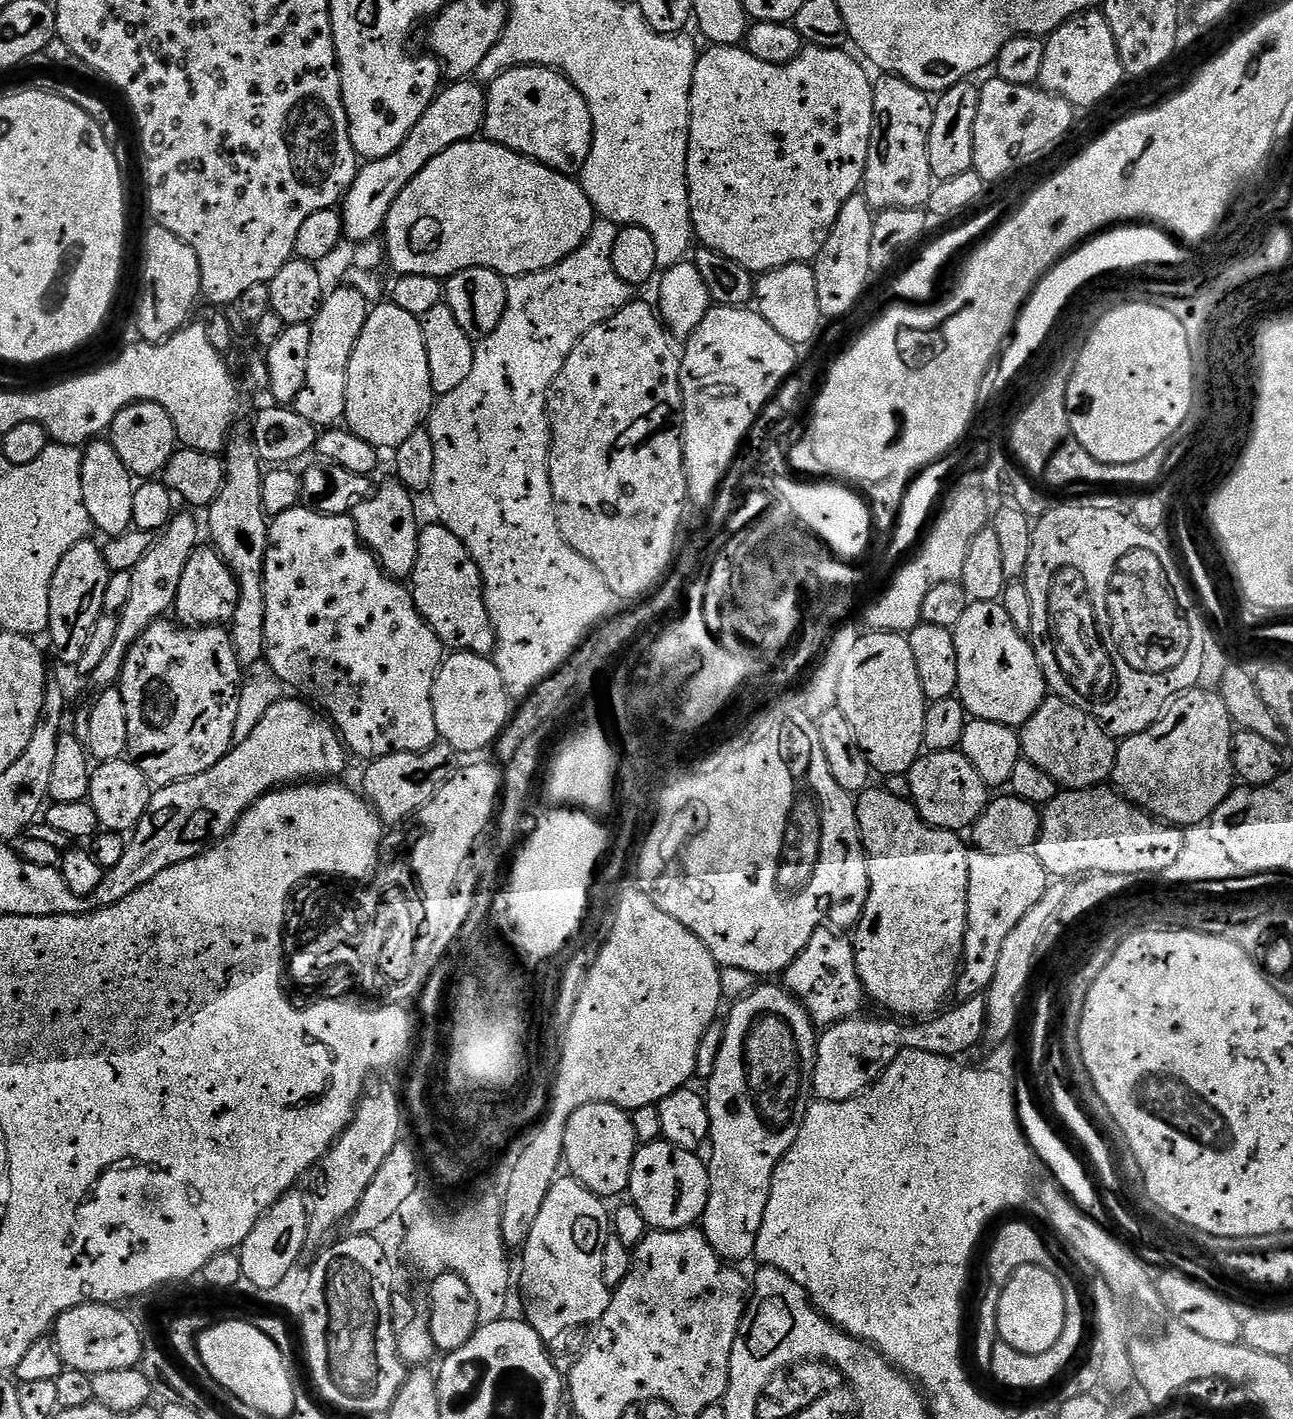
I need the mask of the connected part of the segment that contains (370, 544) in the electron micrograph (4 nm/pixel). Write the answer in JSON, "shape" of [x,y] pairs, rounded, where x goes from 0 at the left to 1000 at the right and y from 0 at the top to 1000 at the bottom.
{"shape":[[[301,337],[297,342],[292,343],[287,350],[283,350],[271,362],[278,381],[288,388],[295,400],[304,407],[318,407],[320,396],[323,396],[323,379],[326,367],[322,367],[322,355],[319,347],[305,337]]]}

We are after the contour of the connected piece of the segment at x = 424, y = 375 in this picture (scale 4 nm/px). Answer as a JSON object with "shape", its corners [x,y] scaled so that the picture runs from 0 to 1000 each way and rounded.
{"shape":[[[297,213],[297,214],[292,215],[292,217],[290,215],[283,224],[283,230],[280,230],[280,235],[274,244],[274,249],[271,249],[271,261],[268,266],[268,289],[266,290],[266,296],[268,301],[274,306],[277,306],[277,309],[280,309],[289,314],[292,317],[298,317],[297,316],[305,317],[309,313],[314,311],[314,309],[317,309],[317,306],[320,306],[322,302],[326,301],[330,297],[335,284],[336,277],[333,269],[333,255],[329,252],[327,228],[320,221],[314,221],[314,218],[308,218],[308,216],[305,216],[302,213]]]}

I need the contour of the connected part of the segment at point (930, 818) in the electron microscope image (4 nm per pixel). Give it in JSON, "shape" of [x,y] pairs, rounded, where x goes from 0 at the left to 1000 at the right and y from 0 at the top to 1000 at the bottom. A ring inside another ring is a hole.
{"shape":[[[741,529],[735,530],[719,530],[715,529],[712,535],[707,537],[705,542],[701,545],[703,550],[703,557],[705,558],[705,566],[708,567],[708,572],[714,578],[722,584],[731,584],[732,586],[740,588],[751,584],[755,580],[755,577],[761,573],[761,569],[764,567],[766,563],[766,556],[763,553],[756,548],[756,543],[750,540],[750,537]]]}

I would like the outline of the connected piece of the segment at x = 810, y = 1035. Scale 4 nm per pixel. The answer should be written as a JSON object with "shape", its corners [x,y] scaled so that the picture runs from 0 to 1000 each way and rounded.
{"shape":[[[591,692],[589,696],[582,698],[579,702],[575,702],[566,711],[560,719],[560,731],[558,732],[558,740],[555,740],[555,749],[552,751],[552,757],[546,762],[546,774],[548,776],[548,784],[549,785],[549,805],[551,808],[551,815],[547,817],[548,821],[548,846],[546,853],[543,858],[543,868],[545,872],[552,878],[552,881],[559,888],[564,889],[572,889],[578,885],[581,886],[585,882],[586,875],[586,867],[589,867],[589,858],[592,856],[592,850],[596,844],[596,836],[597,828],[600,822],[603,821],[603,817],[614,808],[617,802],[617,796],[620,796],[620,791],[625,784],[625,779],[629,774],[628,758],[631,751],[631,734],[633,732],[632,722],[628,721],[628,717],[623,712],[622,708],[609,698],[609,696],[600,692]]]}

